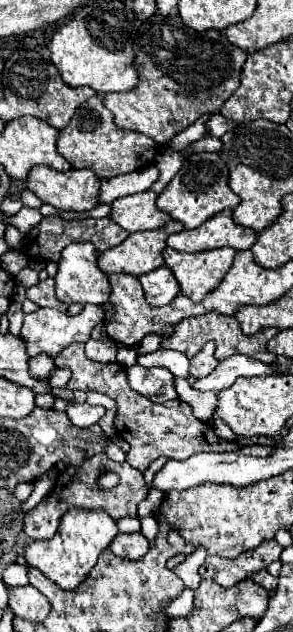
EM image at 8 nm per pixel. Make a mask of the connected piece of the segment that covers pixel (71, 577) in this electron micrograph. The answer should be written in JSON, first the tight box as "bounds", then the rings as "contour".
{"bounds":[25,508,117,590],"contour":[[[73,508],[67,510],[67,514],[61,518],[59,528],[51,540],[35,540],[25,548],[25,558],[29,566],[41,570],[57,586],[71,590],[79,586],[81,580],[87,578],[91,568],[97,564],[99,552],[105,550],[115,536],[117,524],[113,518],[109,518],[109,514],[105,514],[103,510]]]}

